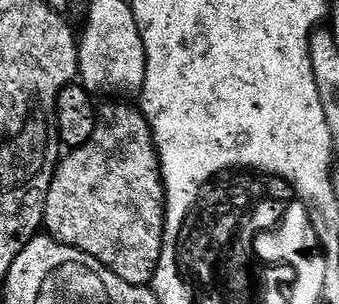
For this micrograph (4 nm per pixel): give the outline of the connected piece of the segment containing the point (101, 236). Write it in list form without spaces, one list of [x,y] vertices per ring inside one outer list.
[[[106,106],[103,110],[101,107],[90,139],[82,146],[73,147],[67,154],[70,155],[59,164],[44,194],[45,233],[79,255],[94,250],[95,260],[106,261],[107,268],[120,281],[130,286],[149,287],[164,247],[164,187],[154,134],[146,117],[141,109],[135,107],[134,110],[130,106]]]

